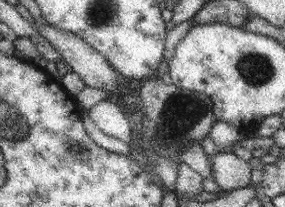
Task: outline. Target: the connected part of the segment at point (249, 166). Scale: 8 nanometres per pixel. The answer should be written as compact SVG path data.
M233 150L218 152L210 157L212 162L212 180L223 191L240 189L256 180L257 168L254 161L245 161L235 155Z

